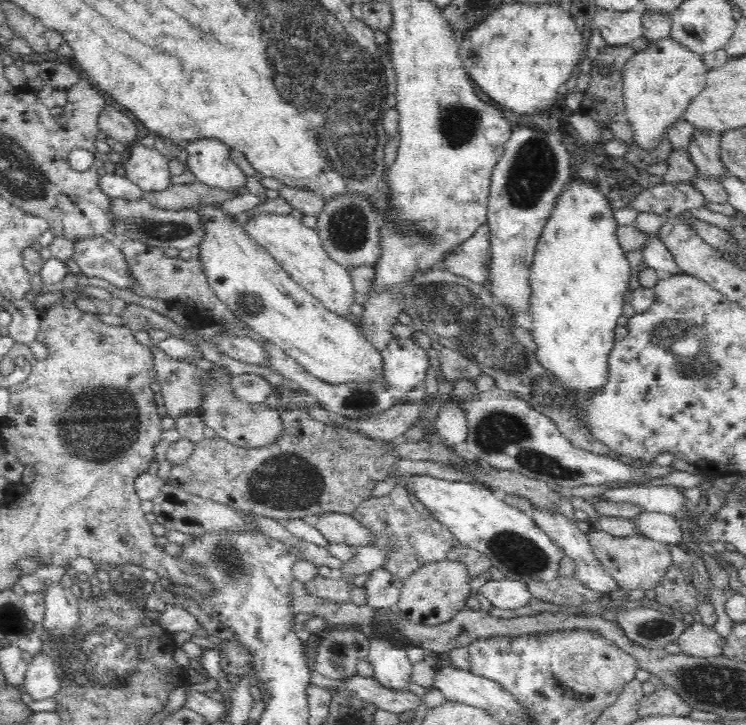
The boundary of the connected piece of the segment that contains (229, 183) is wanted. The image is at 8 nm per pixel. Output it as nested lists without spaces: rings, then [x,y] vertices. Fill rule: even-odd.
[[[194,138],[183,143],[189,156],[187,164],[197,180],[218,188],[238,190],[245,184],[246,174],[232,160],[233,148],[218,138]]]

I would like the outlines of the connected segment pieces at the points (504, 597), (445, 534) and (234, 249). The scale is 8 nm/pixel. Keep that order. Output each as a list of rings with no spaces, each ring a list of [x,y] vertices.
[[[508,578],[488,579],[478,592],[488,598],[493,606],[512,610],[526,606],[533,596],[526,582]]]
[[[398,482],[390,495],[374,497],[358,507],[351,515],[364,526],[377,532],[377,545],[388,544],[392,536],[401,540],[398,549],[385,563],[384,570],[394,576],[406,579],[414,571],[427,564],[440,563],[447,558],[447,554],[454,548],[454,533],[438,519],[421,515],[414,509],[409,500],[408,486]]]
[[[198,196],[195,203],[190,205],[190,210],[197,213],[197,219],[201,223],[202,236],[196,246],[196,259],[200,262],[201,271],[204,272],[217,298],[223,304],[227,304],[249,328],[266,338],[271,345],[296,359],[310,374],[326,382],[370,380],[372,372],[380,374],[381,354],[370,347],[366,339],[360,335],[360,331],[356,330],[356,325],[344,316],[328,310],[312,294],[304,291],[304,288],[293,281],[268,250],[254,240],[240,218],[224,209],[223,203],[204,201]]]

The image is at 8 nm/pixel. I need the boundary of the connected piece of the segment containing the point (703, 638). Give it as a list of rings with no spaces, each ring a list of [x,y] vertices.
[[[702,622],[687,626],[676,638],[676,644],[680,646],[682,654],[696,658],[722,656],[726,643],[715,627],[706,626]]]

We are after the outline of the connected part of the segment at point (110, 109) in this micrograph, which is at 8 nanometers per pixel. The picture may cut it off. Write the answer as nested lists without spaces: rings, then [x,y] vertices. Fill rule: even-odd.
[[[114,104],[102,106],[98,112],[98,124],[99,130],[126,146],[137,140],[134,123],[126,114],[117,110]]]

